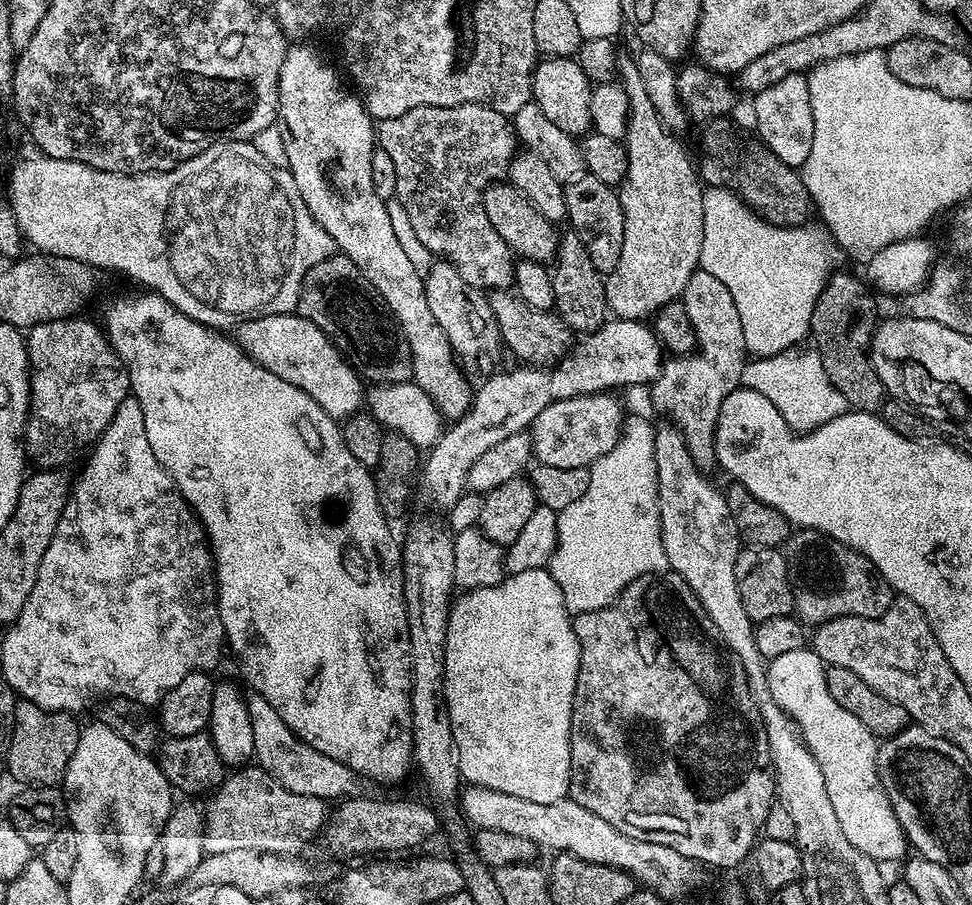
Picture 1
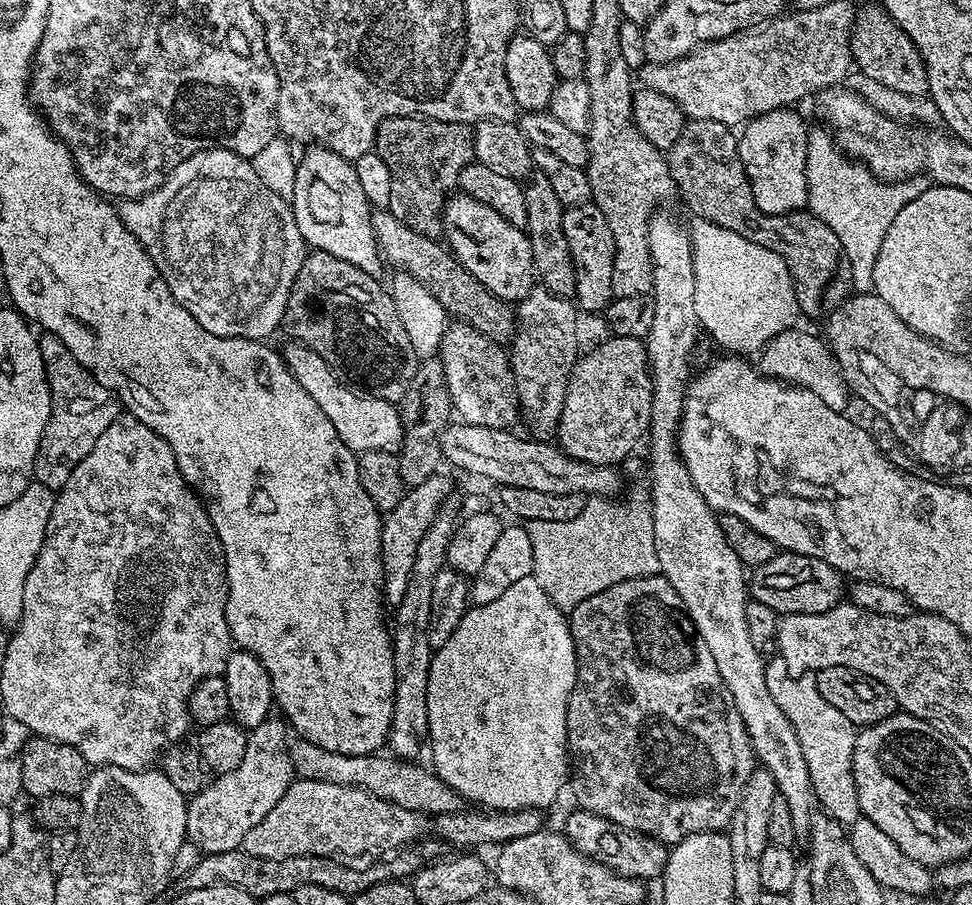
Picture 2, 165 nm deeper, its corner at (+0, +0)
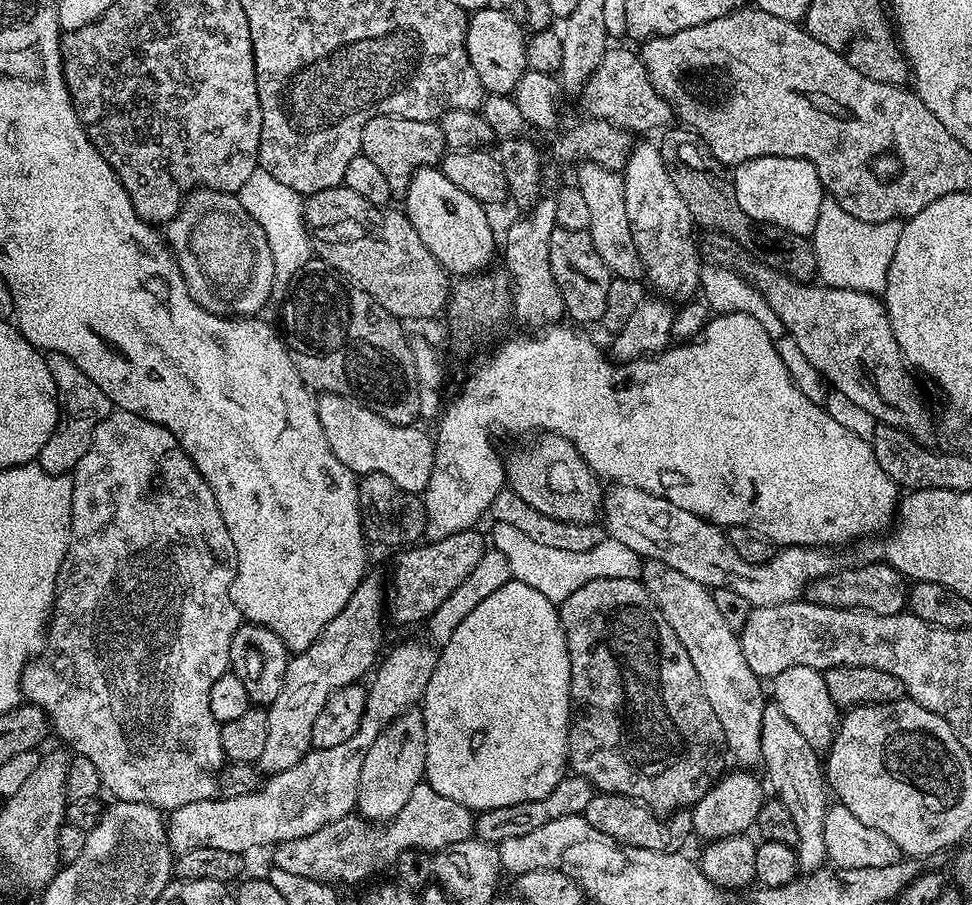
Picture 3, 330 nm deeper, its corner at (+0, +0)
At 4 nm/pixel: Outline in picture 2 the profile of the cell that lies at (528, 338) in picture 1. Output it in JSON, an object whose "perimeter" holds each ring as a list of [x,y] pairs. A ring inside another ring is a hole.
{"perimeter":[[[387,210],[373,211],[372,229],[385,265],[392,267],[393,264],[401,273],[407,273],[413,280],[420,282],[457,321],[474,326],[474,330],[486,334],[501,346],[507,345],[515,336],[516,317],[513,305],[490,294],[490,290],[486,290],[486,286],[482,286],[482,282],[478,282],[474,274],[464,269],[439,239],[410,230],[410,226],[394,218],[394,214]]]}

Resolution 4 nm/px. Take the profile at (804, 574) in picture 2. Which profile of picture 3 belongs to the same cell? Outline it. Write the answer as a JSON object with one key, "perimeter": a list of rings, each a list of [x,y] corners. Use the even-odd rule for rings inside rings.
{"perimeter":[[[864,562],[860,568],[841,567],[838,572],[810,582],[806,599],[810,604],[831,608],[855,608],[879,616],[898,616],[908,608],[909,581],[898,570],[883,562]]]}

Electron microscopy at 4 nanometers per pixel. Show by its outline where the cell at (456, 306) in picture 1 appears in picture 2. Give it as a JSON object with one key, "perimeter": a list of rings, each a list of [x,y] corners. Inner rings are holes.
{"perimeter":[[[463,322],[449,323],[441,340],[438,362],[444,371],[455,415],[463,423],[508,430],[515,420],[521,419],[509,353],[489,336]]]}

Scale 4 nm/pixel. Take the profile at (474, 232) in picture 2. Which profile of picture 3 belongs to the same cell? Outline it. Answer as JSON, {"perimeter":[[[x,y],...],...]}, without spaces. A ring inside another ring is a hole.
{"perimeter":[[[436,166],[417,168],[412,173],[412,181],[402,194],[403,211],[408,221],[418,230],[422,246],[434,254],[434,258],[445,272],[453,277],[469,276],[471,272],[485,271],[498,256],[498,236],[492,233],[492,224],[488,221],[489,209],[480,201],[458,190],[450,178]]]}

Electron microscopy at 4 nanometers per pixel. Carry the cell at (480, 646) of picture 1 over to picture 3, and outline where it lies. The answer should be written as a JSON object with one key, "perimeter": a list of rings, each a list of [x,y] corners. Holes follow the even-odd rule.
{"perimeter":[[[510,579],[506,586],[501,586],[490,594],[483,602],[478,602],[458,630],[450,634],[450,638],[439,649],[434,674],[430,682],[426,682],[422,711],[426,722],[426,766],[424,780],[442,798],[454,798],[462,806],[471,808],[477,813],[485,812],[498,806],[514,806],[534,798],[546,798],[554,786],[565,776],[568,762],[568,719],[572,716],[572,699],[570,698],[570,658],[566,650],[566,638],[560,625],[560,613],[557,605],[546,598],[546,594],[538,594],[534,586],[526,586],[526,582]]]}

